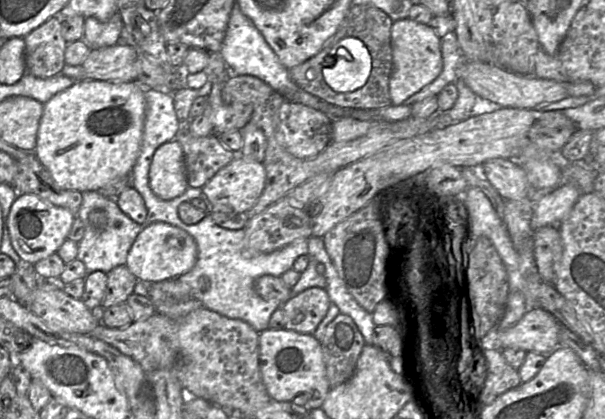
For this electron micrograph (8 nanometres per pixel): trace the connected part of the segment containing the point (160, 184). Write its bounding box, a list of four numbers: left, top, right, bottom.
[149,140,188,200]

